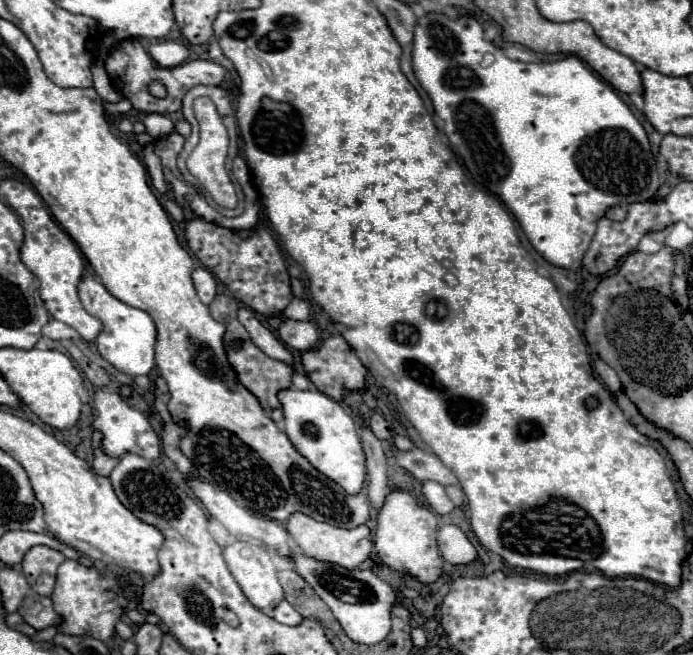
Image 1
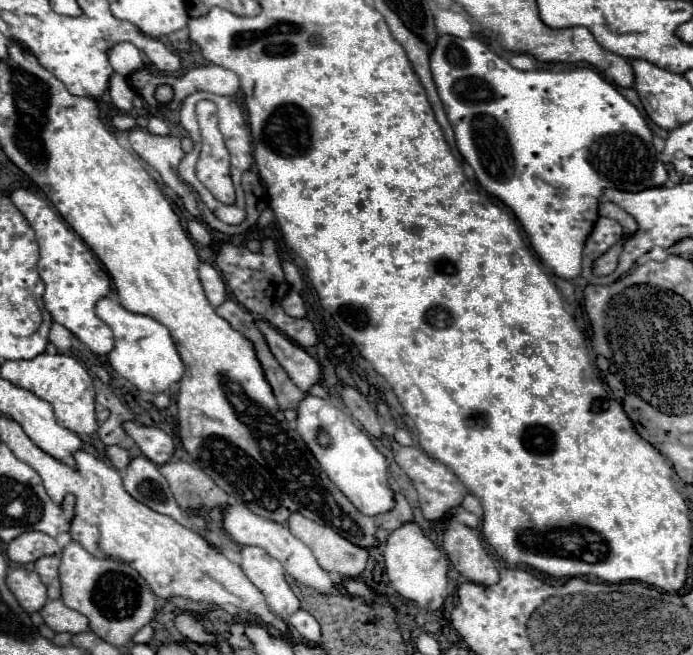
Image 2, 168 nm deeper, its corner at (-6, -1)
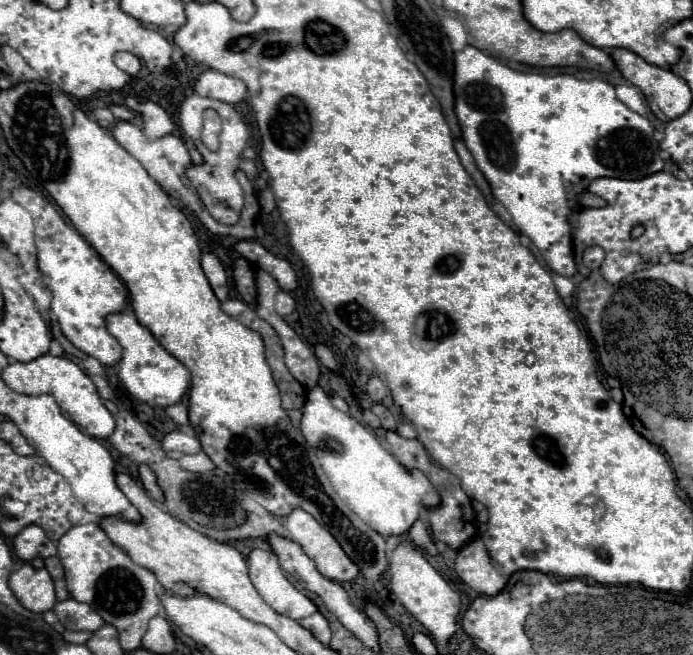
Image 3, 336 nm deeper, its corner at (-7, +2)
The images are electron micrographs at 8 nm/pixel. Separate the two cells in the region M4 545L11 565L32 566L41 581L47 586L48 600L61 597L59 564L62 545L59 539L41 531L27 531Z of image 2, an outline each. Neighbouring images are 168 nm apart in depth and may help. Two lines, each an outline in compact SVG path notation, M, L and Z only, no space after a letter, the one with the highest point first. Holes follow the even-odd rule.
M27 531L17 539L4 545L6 557L11 565L33 566L41 557L54 556L60 558L62 545L59 539L50 537L41 531Z
M54 556L41 557L34 562L32 568L39 575L41 581L47 586L48 600L56 600L61 597L59 578L60 558Z

